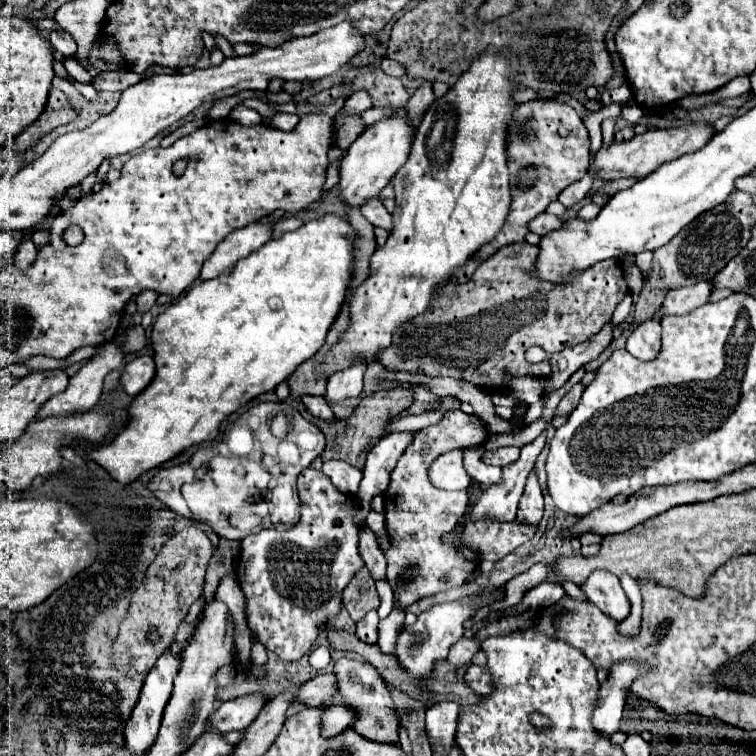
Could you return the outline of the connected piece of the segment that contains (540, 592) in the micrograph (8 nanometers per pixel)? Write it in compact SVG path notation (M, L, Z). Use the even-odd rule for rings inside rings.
M542 582L536 588L528 590L522 606L512 606L508 612L524 612L526 608L548 608L552 604L556 604L560 598L564 596L564 588L556 582Z

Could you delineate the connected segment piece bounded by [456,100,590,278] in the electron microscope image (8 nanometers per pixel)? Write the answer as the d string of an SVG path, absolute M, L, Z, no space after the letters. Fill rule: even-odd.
M532 100L524 102L514 110L514 124L508 132L508 166L510 166L510 186L512 186L512 206L506 218L504 228L498 238L494 238L488 246L480 248L480 254L464 266L464 274L456 274L456 278L470 278L478 264L488 260L500 248L510 246L514 242L524 242L524 236L530 232L528 222L542 214L550 202L558 198L564 186L580 180L588 172L588 148L590 138L588 130L580 118L580 114L560 102L552 100ZM556 172L556 174L554 174ZM562 184L562 186L560 186Z

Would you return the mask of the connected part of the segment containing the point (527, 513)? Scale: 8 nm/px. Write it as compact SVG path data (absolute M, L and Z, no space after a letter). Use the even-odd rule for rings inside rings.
M532 472L532 474L528 476L526 490L524 490L524 496L522 496L520 506L518 506L516 522L526 524L526 526L538 526L540 520L542 520L542 512L544 512L542 490L540 490L540 486L538 486L538 476Z

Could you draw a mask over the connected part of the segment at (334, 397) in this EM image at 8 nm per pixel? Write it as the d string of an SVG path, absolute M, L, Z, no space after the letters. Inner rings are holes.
M354 366L352 370L342 370L340 374L334 374L328 378L328 390L326 390L326 400L328 402L340 402L348 398L356 398L362 392L362 374L364 366Z

